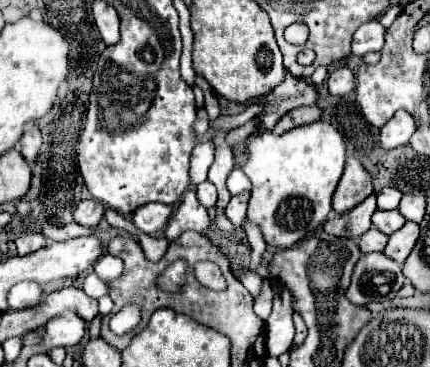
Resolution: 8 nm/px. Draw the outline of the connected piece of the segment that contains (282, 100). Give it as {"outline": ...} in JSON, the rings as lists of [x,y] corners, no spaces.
{"outline":[[[287,72],[285,80],[279,86],[275,86],[269,94],[265,94],[253,102],[253,104],[263,106],[261,114],[257,116],[257,120],[261,120],[257,134],[263,134],[265,130],[271,132],[275,128],[275,124],[281,120],[281,116],[287,114],[289,110],[293,110],[297,106],[311,106],[315,102],[317,102],[317,92],[315,92],[313,84]]]}

